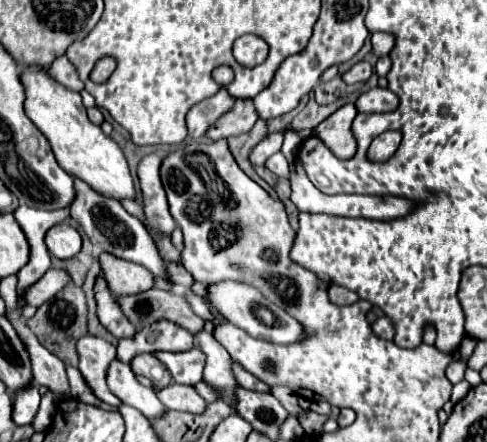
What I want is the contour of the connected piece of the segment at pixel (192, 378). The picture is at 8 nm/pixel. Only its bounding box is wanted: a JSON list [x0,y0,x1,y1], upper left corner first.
[155,347,205,385]

